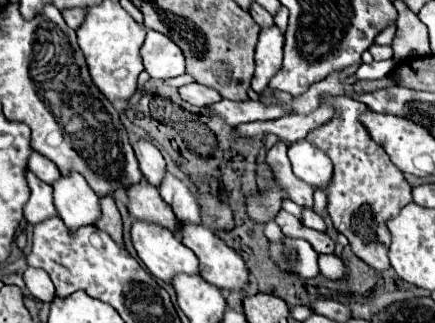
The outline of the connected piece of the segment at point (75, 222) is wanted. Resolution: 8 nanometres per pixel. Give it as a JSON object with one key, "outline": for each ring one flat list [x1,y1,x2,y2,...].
{"outline":[[72,171,70,177,62,177,52,187,54,205,68,231,76,233,84,225,96,225,96,219,102,215,100,197,92,191,92,187,88,187,80,173]]}

